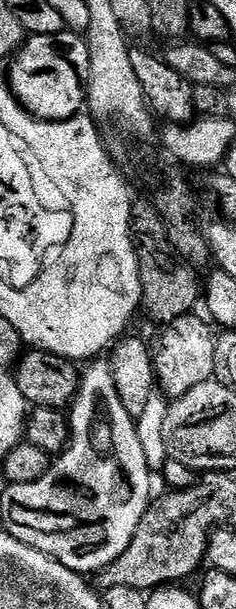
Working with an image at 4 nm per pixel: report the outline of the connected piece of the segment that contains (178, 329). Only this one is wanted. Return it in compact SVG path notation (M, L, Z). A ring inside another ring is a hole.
M190 314L183 318L175 318L175 322L164 325L160 329L161 341L155 344L153 357L153 375L156 387L162 396L170 401L177 400L187 390L195 390L203 382L214 379L215 346L218 333L214 325L204 315Z

